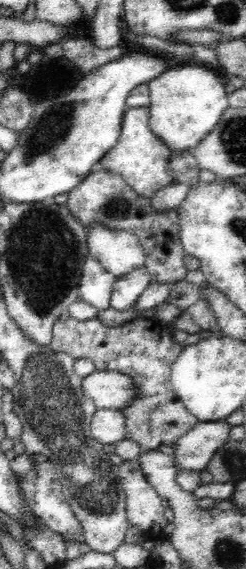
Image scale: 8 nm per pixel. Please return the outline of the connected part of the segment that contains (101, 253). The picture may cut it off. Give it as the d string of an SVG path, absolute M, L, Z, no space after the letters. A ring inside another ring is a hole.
M101 223L88 230L88 252L115 278L145 267L145 252L137 236Z

